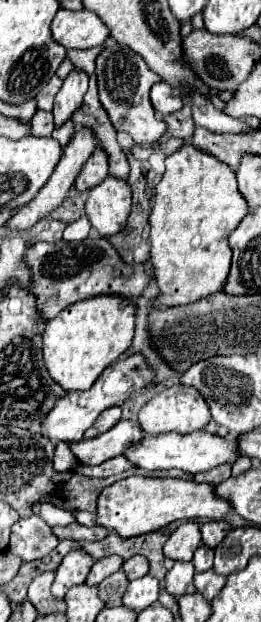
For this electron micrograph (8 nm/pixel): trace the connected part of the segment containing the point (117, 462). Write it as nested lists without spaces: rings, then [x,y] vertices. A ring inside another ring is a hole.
[[[124,455],[120,457],[112,457],[100,465],[76,465],[74,471],[76,473],[82,473],[82,475],[88,475],[88,477],[110,477],[110,475],[118,475],[118,473],[124,473],[128,469],[134,469],[136,465],[132,465],[132,461],[128,461]]]

